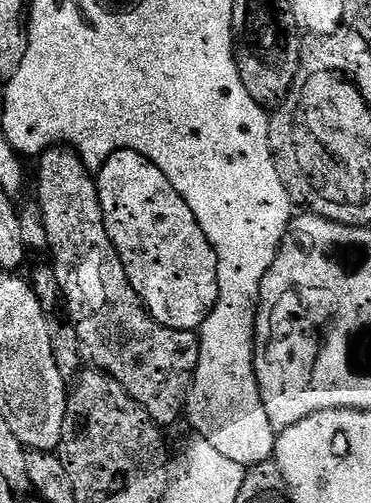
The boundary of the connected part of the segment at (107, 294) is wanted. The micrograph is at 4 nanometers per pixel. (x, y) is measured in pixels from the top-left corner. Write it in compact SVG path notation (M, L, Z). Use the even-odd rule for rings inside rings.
M55 148L41 155L37 159L36 165L38 165L38 210L42 213L42 226L46 229L46 242L50 245L50 254L54 257L52 269L62 289L62 297L66 303L66 313L70 315L70 323L76 328L76 336L80 336L82 361L95 370L102 370L106 374L110 374L122 385L124 392L128 392L128 396L132 396L132 400L136 400L145 408L152 421L158 423L159 427L167 428L166 426L172 425L178 417L181 419L186 409L186 397L190 394L190 385L194 382L194 373L200 360L199 335L193 330L164 328L164 324L156 321L146 310L146 305L142 303L140 296L132 288L132 284L124 272L124 264L108 236L108 228L104 224L104 212L100 208L100 196L98 195L98 184L95 175L78 159L78 155L69 148Z

